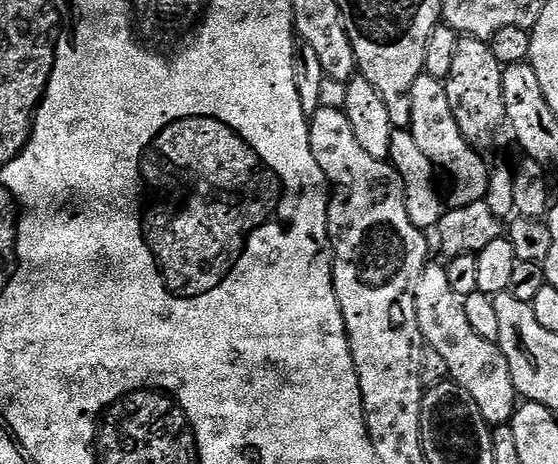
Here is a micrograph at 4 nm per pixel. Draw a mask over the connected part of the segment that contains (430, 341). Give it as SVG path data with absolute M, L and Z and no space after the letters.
M427 268L420 275L418 284L412 290L412 304L416 311L418 326L422 332L423 342L434 348L434 353L446 364L449 380L458 385L476 403L480 415L485 419L487 425L497 427L507 424L516 412L516 394L512 383L512 371L508 371L508 359L504 359L501 349L497 344L486 342L472 329L465 314L465 303L463 298L452 291L452 283L448 283L448 275L445 268Z

